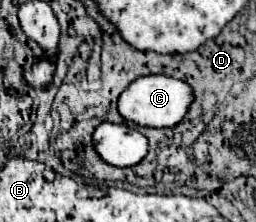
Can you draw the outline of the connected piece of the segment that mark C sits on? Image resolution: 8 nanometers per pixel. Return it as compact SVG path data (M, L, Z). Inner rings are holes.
M152 74L152 76L140 76L136 78L118 98L118 110L120 114L136 122L140 126L150 126L150 128L174 128L186 118L186 112L190 110L190 104L194 102L194 92L192 88L172 76L164 74Z

